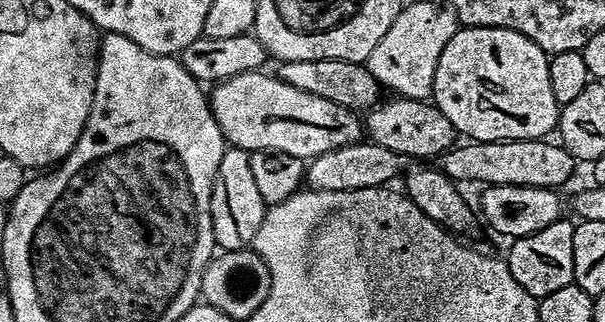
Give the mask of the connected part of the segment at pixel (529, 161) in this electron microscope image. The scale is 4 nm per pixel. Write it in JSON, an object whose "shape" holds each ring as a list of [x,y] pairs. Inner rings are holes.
{"shape":[[[524,139],[523,141],[475,141],[458,143],[447,153],[436,159],[436,167],[448,175],[455,183],[479,181],[479,186],[527,185],[558,189],[574,173],[576,158],[561,143],[550,139]],[[466,144],[466,145],[462,145]]]}

